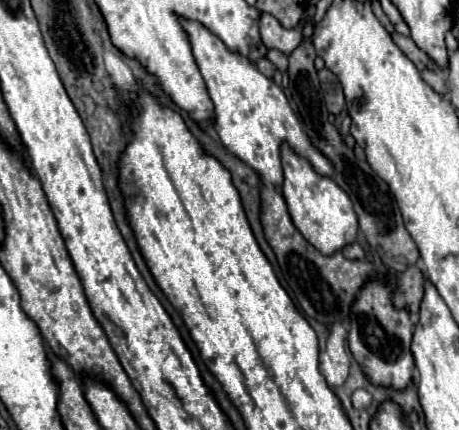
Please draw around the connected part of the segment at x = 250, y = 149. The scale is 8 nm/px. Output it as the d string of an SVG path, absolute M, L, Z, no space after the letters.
M181 19L181 25L189 35L193 57L213 101L213 127L221 143L243 163L253 167L265 183L275 187L281 187L283 183L279 161L279 147L283 141L287 141L295 153L309 159L317 173L331 175L331 163L327 163L327 159L323 159L323 155L319 155L319 151L311 147L299 119L289 107L285 93L271 79L267 79L249 57L231 51L215 33L211 33L199 21Z

